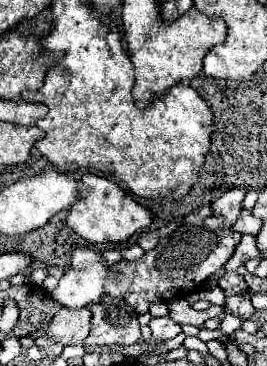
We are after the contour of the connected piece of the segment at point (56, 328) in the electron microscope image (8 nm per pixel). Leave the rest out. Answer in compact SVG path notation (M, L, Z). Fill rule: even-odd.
M62 308L48 324L44 336L62 346L82 346L84 338L90 332L90 318L92 314L88 312L88 308Z

